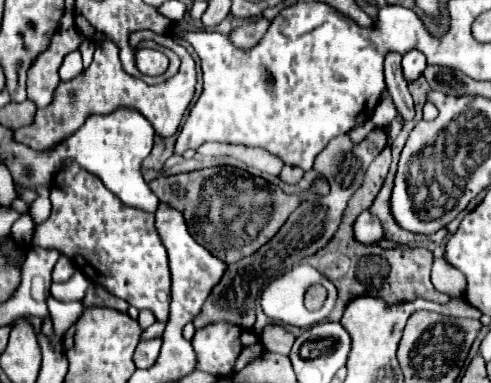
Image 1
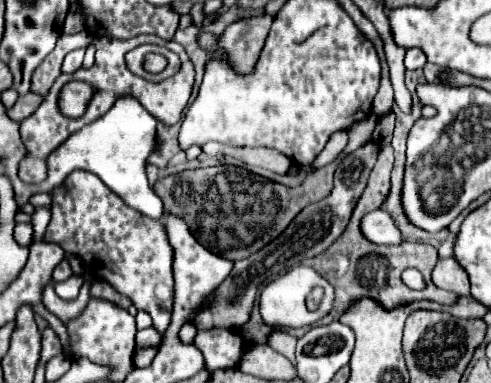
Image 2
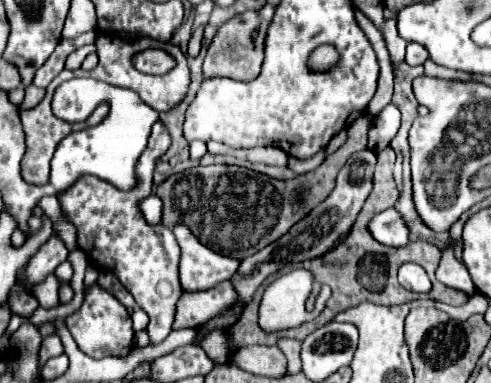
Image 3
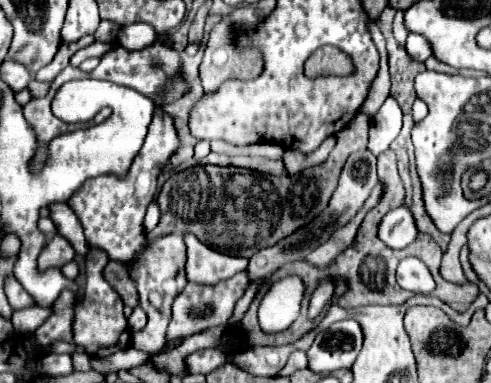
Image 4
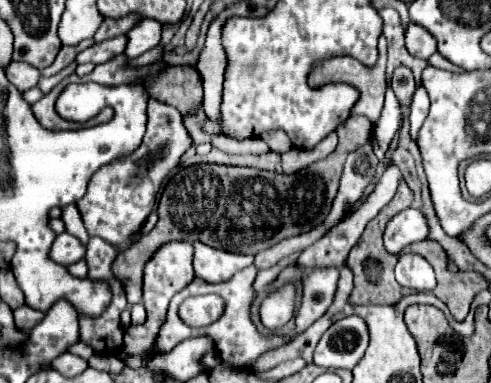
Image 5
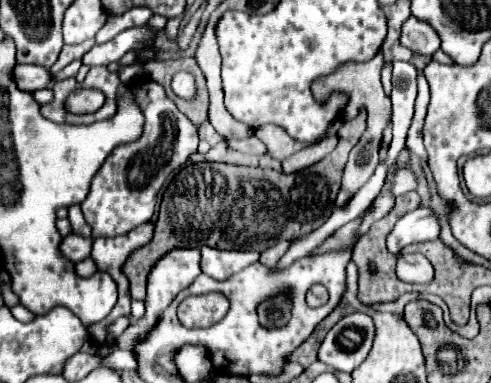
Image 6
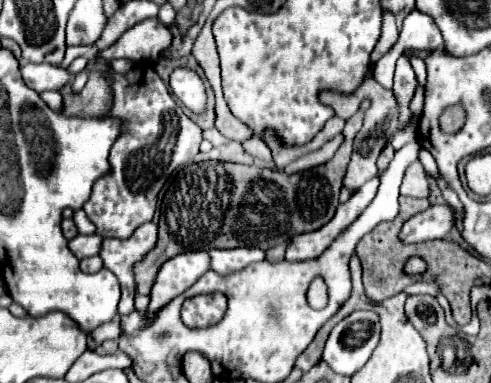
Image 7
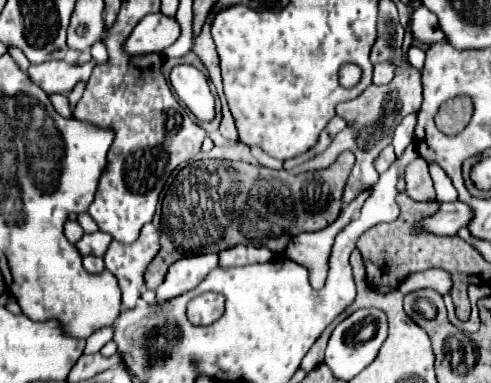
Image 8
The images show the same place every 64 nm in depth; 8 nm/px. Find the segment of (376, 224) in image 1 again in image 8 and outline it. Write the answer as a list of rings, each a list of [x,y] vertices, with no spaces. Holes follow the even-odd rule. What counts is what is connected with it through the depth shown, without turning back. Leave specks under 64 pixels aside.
[[[456,200],[450,204],[442,204],[440,210],[424,220],[424,230],[434,232],[434,234],[456,234],[460,228],[468,226],[468,220],[472,220],[472,208],[468,204]]]

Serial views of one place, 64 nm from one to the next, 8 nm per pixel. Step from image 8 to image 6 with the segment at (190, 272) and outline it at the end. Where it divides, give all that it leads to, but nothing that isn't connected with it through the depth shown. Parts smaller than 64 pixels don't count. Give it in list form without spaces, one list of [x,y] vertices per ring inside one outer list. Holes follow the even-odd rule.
[[[176,248],[165,254],[150,271],[148,276],[148,294],[146,294],[146,314],[136,320],[128,330],[124,330],[124,334],[118,338],[118,348],[122,350],[132,350],[134,344],[138,340],[142,340],[152,326],[158,322],[160,314],[168,308],[170,300],[182,292],[184,288],[188,288],[188,284],[192,284],[192,280],[196,280],[196,276],[200,274],[200,250],[198,248]]]

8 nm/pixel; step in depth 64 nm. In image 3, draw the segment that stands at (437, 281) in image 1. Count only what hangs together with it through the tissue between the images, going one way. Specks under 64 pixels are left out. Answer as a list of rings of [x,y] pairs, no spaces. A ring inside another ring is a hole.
[[[451,248],[442,252],[442,256],[436,270],[436,278],[452,288],[460,288],[464,292],[474,292],[472,278],[466,270],[466,266],[457,260]]]

